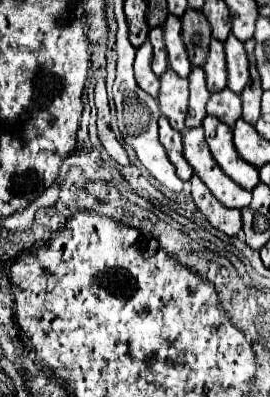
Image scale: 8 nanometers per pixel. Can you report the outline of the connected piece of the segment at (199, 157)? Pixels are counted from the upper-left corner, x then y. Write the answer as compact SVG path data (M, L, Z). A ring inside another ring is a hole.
M201 127L183 131L183 145L185 145L185 159L193 167L193 171L201 177L207 189L225 205L225 207L247 207L251 203L251 191L239 187L229 175L221 171L215 163L213 155L209 153L205 133Z

